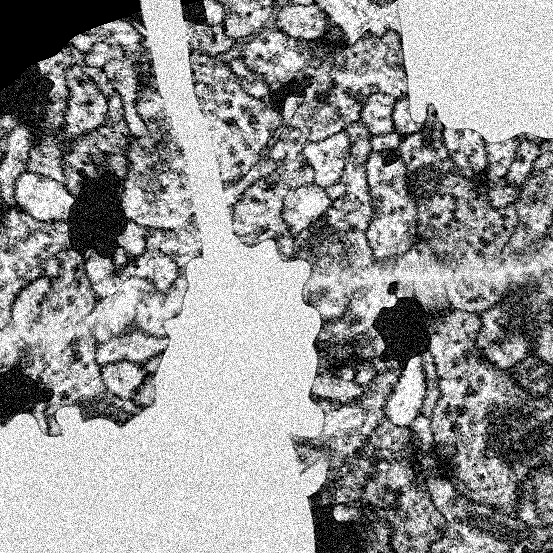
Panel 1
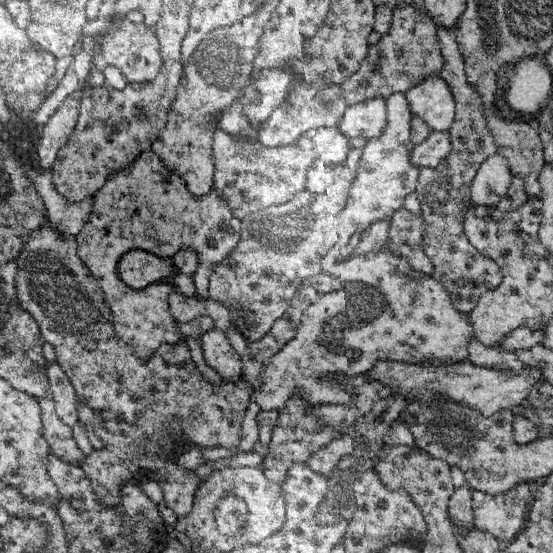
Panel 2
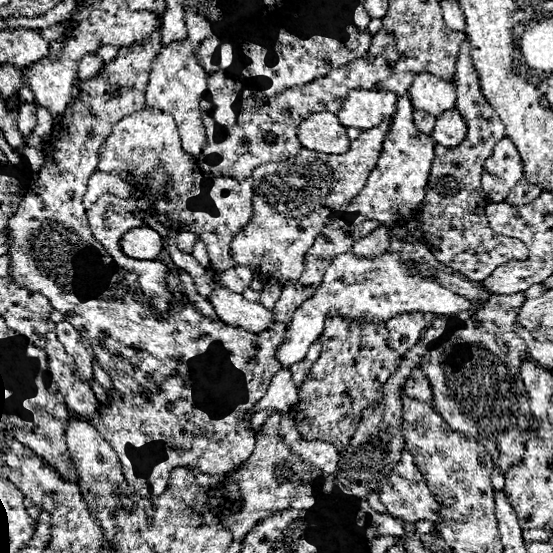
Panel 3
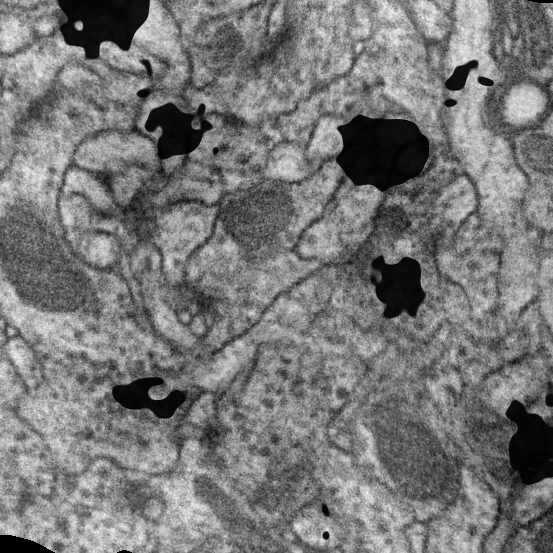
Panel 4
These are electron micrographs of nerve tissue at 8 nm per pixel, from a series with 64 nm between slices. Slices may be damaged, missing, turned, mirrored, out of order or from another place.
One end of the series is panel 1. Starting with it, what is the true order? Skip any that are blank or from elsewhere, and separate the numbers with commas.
1, 4, 3, 2

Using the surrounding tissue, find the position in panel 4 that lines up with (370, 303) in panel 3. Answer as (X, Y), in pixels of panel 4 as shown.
(311, 348)

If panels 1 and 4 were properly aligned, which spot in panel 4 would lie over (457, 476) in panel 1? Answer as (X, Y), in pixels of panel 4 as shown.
(217, 448)

